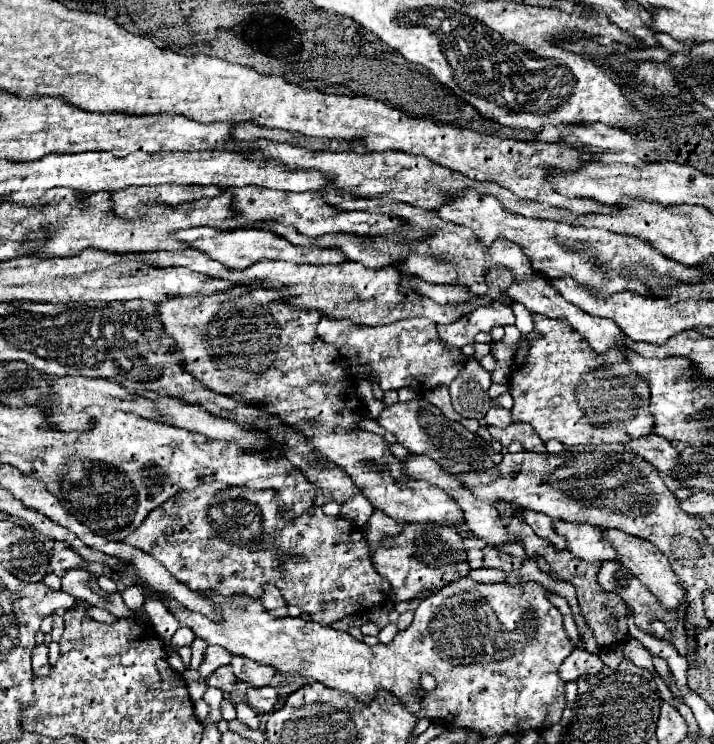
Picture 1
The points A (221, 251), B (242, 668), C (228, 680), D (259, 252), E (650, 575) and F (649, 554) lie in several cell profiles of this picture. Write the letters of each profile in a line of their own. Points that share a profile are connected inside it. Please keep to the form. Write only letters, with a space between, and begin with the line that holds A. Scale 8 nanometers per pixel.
A D
B
C
E F

